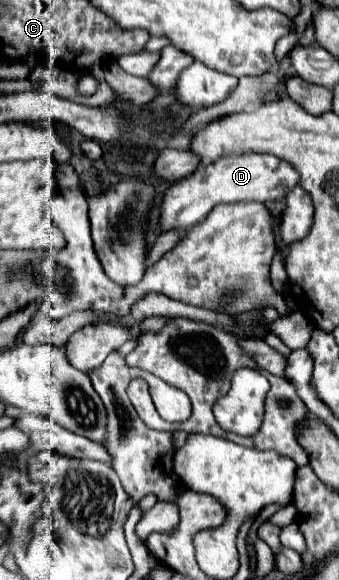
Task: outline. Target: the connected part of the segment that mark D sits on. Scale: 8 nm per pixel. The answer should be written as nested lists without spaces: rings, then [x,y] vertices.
[[[241,153],[227,155],[213,163],[199,167],[189,177],[173,183],[163,199],[161,207],[161,227],[185,231],[205,219],[209,211],[219,203],[239,203],[239,201],[261,201],[271,203],[283,199],[299,181],[299,173],[291,163],[275,159],[273,155],[263,153]]]

